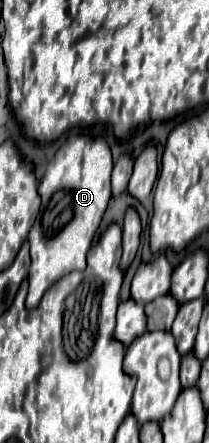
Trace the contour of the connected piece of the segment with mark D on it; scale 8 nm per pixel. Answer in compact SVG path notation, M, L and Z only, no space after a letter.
M68 136L68 140L48 162L46 174L38 186L38 194L42 196L40 216L28 234L32 256L28 274L30 288L26 296L28 310L38 306L46 288L50 288L58 278L66 276L72 270L86 268L86 252L92 246L92 238L112 196L110 172L110 148L104 138L92 136Z

